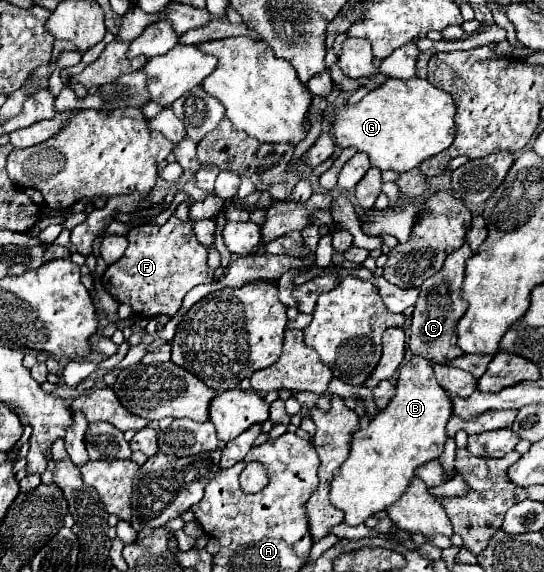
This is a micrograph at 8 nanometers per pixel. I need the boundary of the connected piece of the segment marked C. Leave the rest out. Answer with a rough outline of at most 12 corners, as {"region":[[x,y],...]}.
{"region":[[464,242],[424,280],[408,348],[434,362],[462,354],[456,324],[472,256]]}

